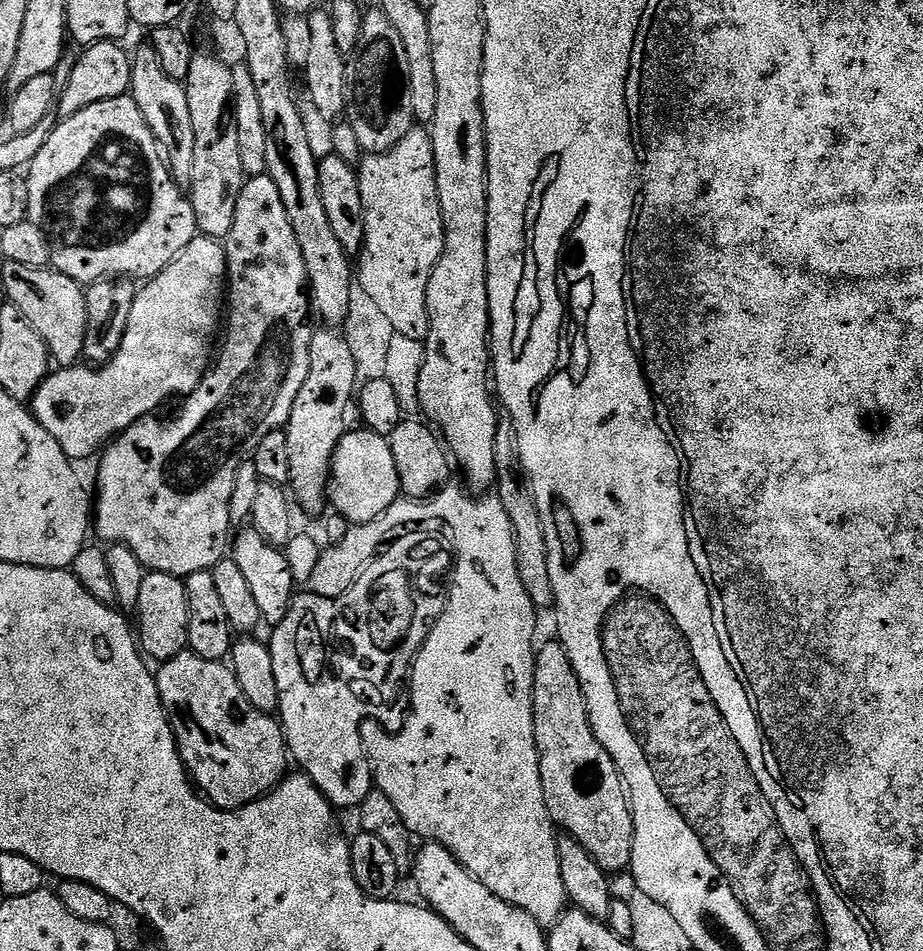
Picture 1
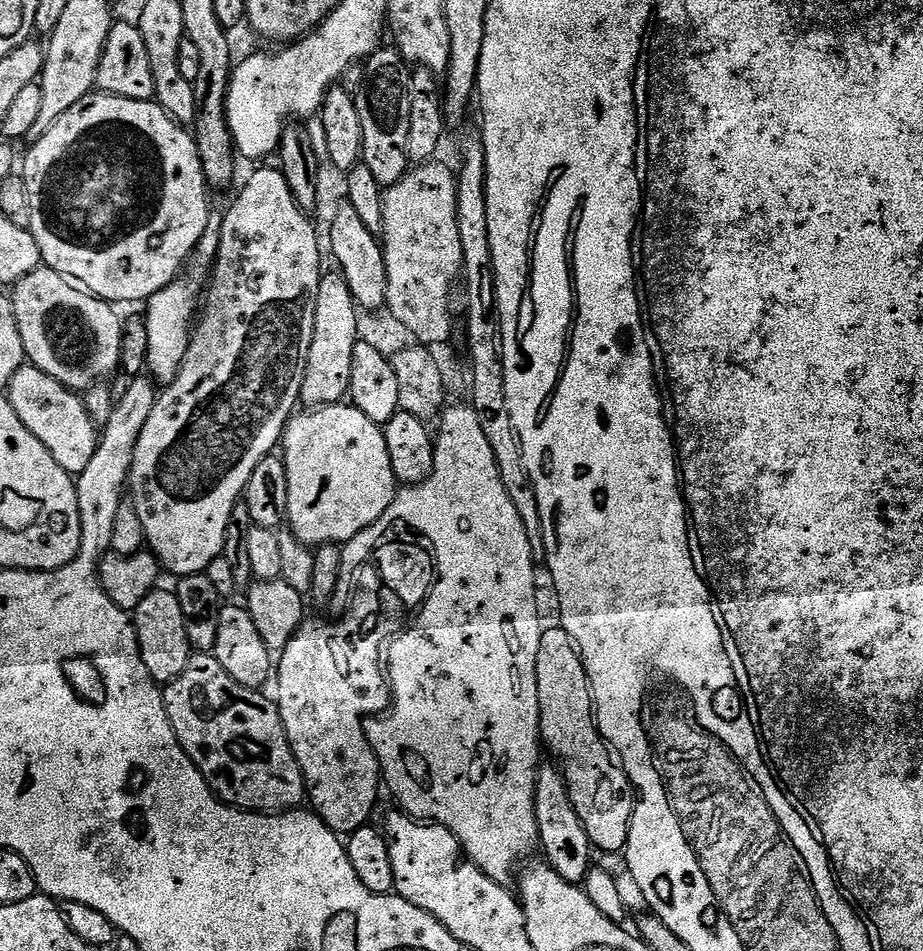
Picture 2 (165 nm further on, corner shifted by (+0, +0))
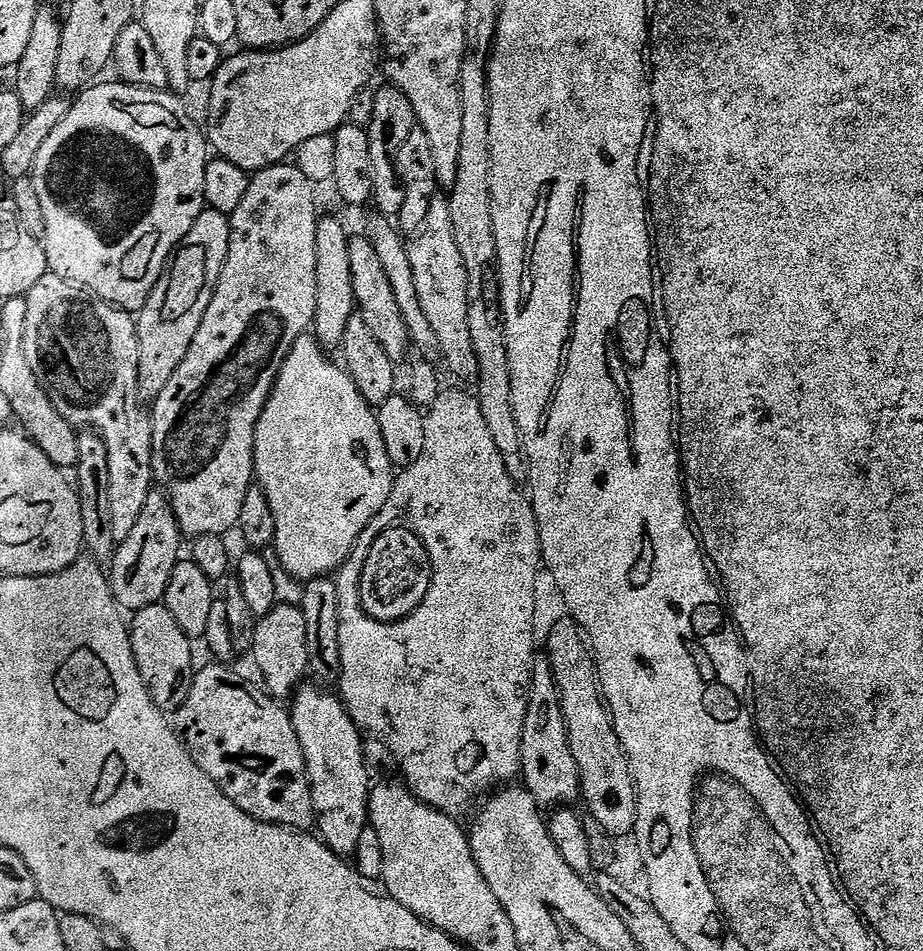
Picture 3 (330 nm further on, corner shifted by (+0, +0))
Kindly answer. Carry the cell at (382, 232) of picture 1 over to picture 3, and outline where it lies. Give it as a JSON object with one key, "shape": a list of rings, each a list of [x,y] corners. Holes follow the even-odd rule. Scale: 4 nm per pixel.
{"shape":[[[433,199],[430,214],[426,214],[426,222],[420,231],[411,237],[408,244],[410,267],[414,269],[414,286],[418,286],[418,299],[422,301],[425,312],[434,334],[438,334],[440,355],[443,363],[460,380],[475,382],[478,378],[478,354],[474,354],[474,346],[470,338],[470,322],[468,321],[468,275],[462,262],[462,250],[458,250],[458,242],[454,242],[454,226],[450,222],[450,206],[447,199]]]}

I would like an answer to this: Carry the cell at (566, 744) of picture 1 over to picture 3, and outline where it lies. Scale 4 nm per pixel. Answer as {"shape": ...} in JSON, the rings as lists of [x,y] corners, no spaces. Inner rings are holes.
{"shape":[[[563,618],[548,632],[548,652],[546,659],[550,662],[554,678],[558,682],[558,690],[562,698],[562,714],[566,714],[566,726],[570,734],[570,750],[574,750],[574,758],[580,771],[580,790],[582,804],[588,807],[587,815],[602,826],[613,838],[624,838],[636,830],[636,781],[632,779],[632,769],[628,767],[628,757],[612,725],[612,714],[602,695],[600,677],[596,670],[596,653],[592,651],[592,642],[587,632],[571,618]]]}

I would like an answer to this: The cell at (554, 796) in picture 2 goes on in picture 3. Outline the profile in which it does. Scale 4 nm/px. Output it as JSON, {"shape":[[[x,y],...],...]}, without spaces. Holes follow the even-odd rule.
{"shape":[[[537,658],[532,663],[526,722],[522,726],[520,770],[523,787],[541,806],[572,806],[581,799],[578,762],[574,758],[574,750],[570,750],[570,734],[566,726],[566,714],[562,714],[558,682],[546,658]]]}

